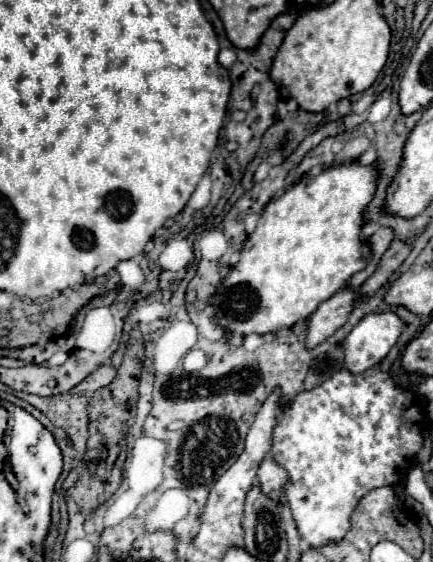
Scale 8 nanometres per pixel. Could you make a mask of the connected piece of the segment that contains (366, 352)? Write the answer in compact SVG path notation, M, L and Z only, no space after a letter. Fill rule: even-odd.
M391 310L363 316L343 342L345 368L357 374L379 364L403 330L405 322Z

